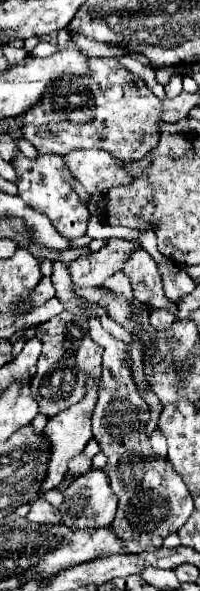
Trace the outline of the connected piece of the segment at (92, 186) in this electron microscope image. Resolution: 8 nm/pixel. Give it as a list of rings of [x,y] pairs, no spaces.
[[[75,150],[65,156],[65,162],[91,196],[105,194],[117,184],[133,184],[133,176],[121,170],[121,164],[103,150]]]

